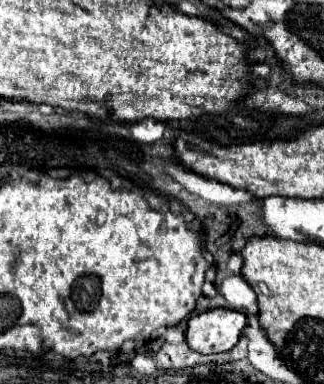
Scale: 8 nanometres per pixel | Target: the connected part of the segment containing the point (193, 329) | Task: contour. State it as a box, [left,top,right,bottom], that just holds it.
[187,309,245,353]

